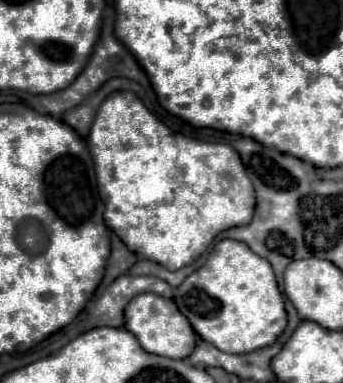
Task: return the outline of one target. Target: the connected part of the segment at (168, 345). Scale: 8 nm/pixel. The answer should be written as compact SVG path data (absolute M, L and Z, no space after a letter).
M142 293L136 295L124 309L126 329L134 333L140 347L148 353L170 357L170 359L186 359L196 347L196 333L190 327L188 319L178 311L172 299L164 299L156 293Z

